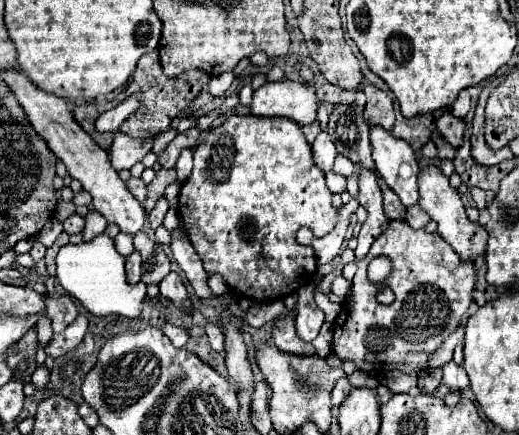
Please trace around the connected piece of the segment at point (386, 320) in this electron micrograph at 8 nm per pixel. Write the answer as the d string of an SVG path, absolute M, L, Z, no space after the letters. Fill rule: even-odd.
M390 221L388 229L374 241L368 255L358 261L358 271L352 279L354 297L334 321L332 351L340 359L354 361L356 367L366 373L382 371L382 369L398 369L402 373L422 373L428 369L430 355L446 341L448 335L452 335L458 329L458 325L466 317L474 301L472 299L474 281L476 277L474 277L472 261L462 261L438 233L426 233L424 229L412 229L406 221ZM378 255L390 257L394 265L394 273L384 281L384 287L390 287L396 297L392 305L378 303L376 295L380 291L380 285L370 283L366 277L368 263Z

